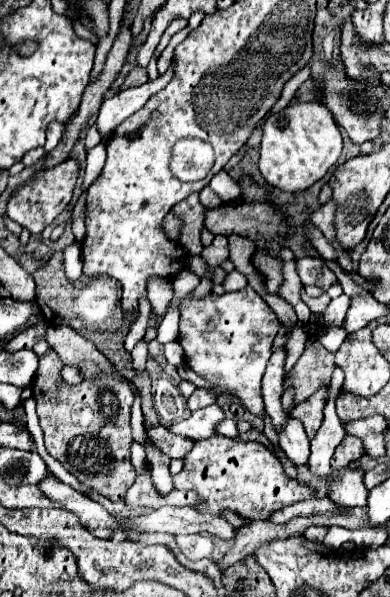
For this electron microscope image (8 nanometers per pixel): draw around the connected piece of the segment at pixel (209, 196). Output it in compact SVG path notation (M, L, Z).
M204 186L200 192L200 204L206 208L218 208L218 206L222 206L222 200L210 186Z

